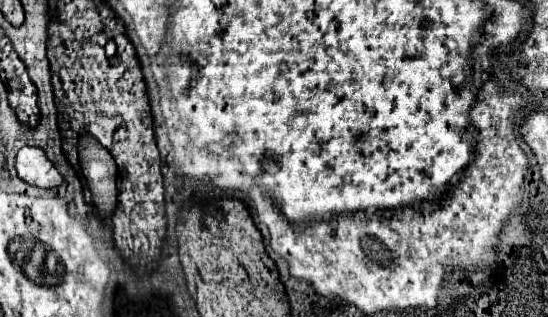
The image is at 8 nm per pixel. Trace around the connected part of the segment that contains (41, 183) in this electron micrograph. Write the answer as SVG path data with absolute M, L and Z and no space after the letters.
M22 147L16 155L16 171L22 181L42 189L54 189L62 183L62 175L40 147Z

